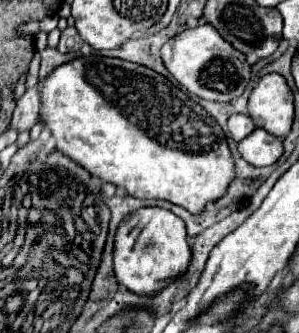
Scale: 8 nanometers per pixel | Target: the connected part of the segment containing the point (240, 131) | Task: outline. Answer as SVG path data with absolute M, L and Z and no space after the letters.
M231 114L231 118L229 118L229 130L231 130L233 138L239 142L239 140L243 140L245 136L249 136L255 130L255 124L245 114Z

